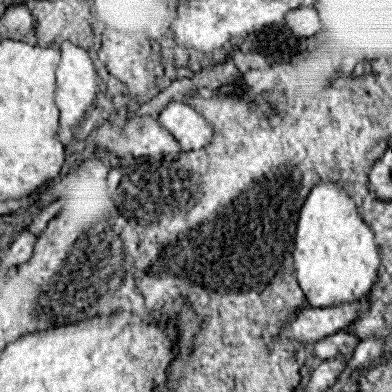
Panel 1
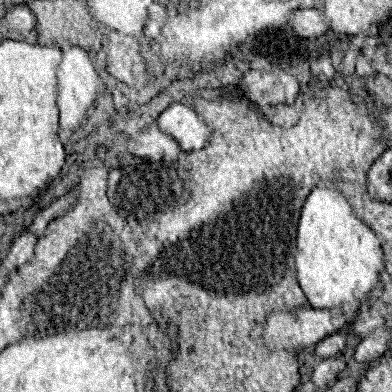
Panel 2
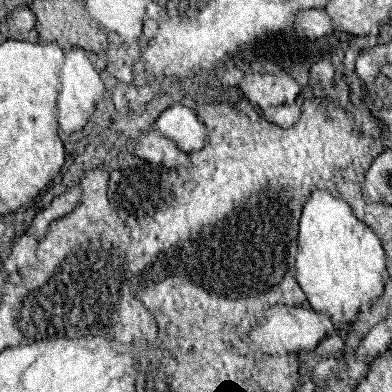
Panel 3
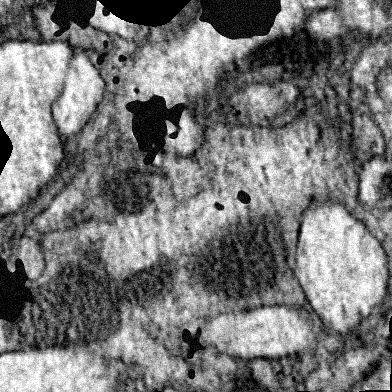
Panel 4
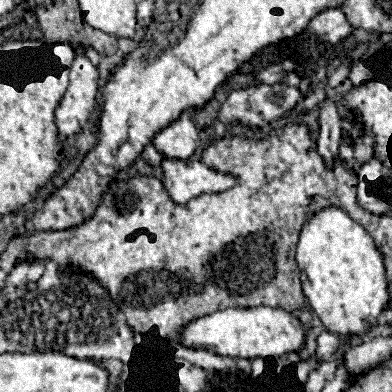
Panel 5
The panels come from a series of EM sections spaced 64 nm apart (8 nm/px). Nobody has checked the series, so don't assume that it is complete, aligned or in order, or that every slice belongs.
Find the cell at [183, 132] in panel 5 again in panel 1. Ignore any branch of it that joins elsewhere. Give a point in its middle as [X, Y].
[194, 132]

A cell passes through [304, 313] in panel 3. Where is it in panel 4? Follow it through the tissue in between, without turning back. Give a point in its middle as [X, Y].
[267, 332]

